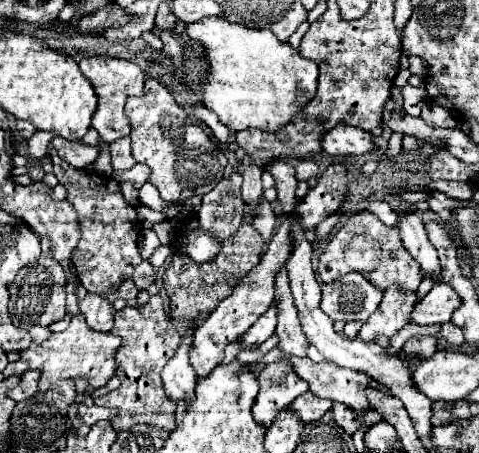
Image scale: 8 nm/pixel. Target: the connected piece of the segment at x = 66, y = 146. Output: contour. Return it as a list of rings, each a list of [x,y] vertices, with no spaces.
[[[60,138],[60,148],[56,148],[60,158],[66,160],[74,168],[86,168],[98,158],[98,148],[88,146],[82,142],[70,142],[66,138]]]

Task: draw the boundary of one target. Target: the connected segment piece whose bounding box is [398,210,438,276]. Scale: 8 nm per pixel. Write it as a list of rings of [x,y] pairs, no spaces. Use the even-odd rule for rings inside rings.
[[[400,210],[398,214],[398,226],[400,226],[400,238],[404,248],[412,254],[412,258],[422,266],[422,274],[436,274],[438,272],[438,256],[434,246],[426,238],[424,224],[416,212]]]

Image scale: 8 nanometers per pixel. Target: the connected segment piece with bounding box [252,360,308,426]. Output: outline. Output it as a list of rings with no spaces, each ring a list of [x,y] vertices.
[[[286,360],[266,364],[258,374],[260,394],[252,408],[254,420],[270,426],[278,410],[308,390],[308,384],[294,372]]]

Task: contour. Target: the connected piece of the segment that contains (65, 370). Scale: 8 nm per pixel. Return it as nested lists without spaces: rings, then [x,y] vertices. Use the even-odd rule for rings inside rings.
[[[76,314],[70,322],[70,326],[60,332],[52,334],[42,344],[32,344],[30,348],[20,352],[20,358],[28,362],[28,368],[40,370],[40,392],[46,392],[54,382],[64,378],[76,378],[82,376],[88,380],[90,388],[102,388],[116,372],[114,354],[122,346],[122,338],[118,338],[112,332],[96,332],[92,330],[82,314]]]

